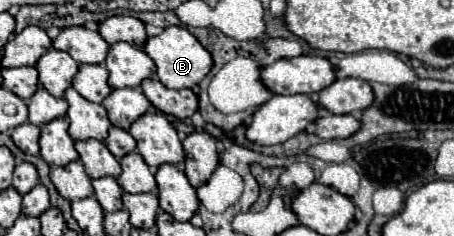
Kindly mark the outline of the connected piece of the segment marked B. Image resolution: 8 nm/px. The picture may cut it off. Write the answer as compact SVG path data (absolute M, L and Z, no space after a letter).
M168 26L160 36L148 38L144 50L154 60L156 74L166 88L194 88L214 66L212 54L184 26Z

